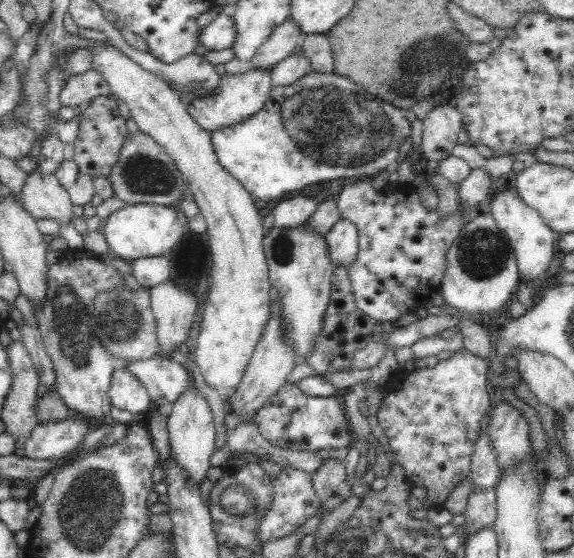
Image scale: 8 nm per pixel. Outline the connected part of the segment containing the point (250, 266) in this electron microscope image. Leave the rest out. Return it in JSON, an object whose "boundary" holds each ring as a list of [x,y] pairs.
{"boundary":[[[112,47],[93,48],[92,69],[104,75],[115,96],[128,104],[131,117],[142,132],[149,134],[175,160],[188,187],[194,193],[210,234],[210,252],[212,252],[212,278],[208,288],[204,288],[206,302],[203,311],[201,334],[194,358],[195,370],[203,381],[214,390],[235,389],[244,376],[248,360],[258,344],[258,339],[268,318],[270,318],[270,287],[268,265],[262,250],[261,216],[256,212],[251,194],[217,161],[209,131],[205,131],[187,111],[187,103],[179,94],[158,75],[144,70],[129,56]]]}

